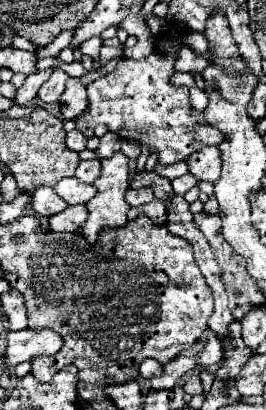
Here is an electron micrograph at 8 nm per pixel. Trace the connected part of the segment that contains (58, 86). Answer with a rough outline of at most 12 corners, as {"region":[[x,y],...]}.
{"region":[[60,68],[42,84],[42,102],[58,102],[68,76]]}

